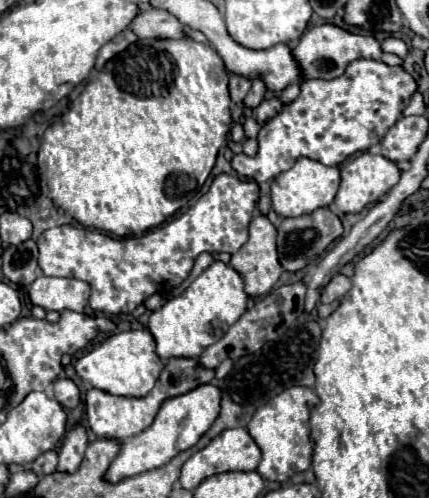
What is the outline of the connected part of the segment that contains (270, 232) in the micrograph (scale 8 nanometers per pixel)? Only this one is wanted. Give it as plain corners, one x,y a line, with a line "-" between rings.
260,214
256,218
252,218
250,238
236,254
232,254
230,266
234,270
238,270
240,276
244,278
248,296
266,296
272,290
272,286
278,282
278,278
282,274
282,266
280,266
278,250
276,250
276,226
266,216

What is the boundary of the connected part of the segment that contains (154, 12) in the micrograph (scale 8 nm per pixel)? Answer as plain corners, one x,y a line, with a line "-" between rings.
152,8
146,12
140,12
132,24
130,30
142,40
142,38
182,38
184,30
182,24
166,10

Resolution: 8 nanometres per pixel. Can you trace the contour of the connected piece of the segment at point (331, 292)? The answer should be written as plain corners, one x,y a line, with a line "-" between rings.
336,274
336,276
326,284
326,288
322,290
322,298
320,298
320,302
330,304
330,302
342,298
350,288
352,288
350,278
344,276
344,274

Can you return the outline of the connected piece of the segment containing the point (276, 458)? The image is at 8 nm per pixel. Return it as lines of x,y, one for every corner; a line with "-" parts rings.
294,386
278,396
270,398
248,422
248,432
262,450
262,460
258,464
258,474
272,482
286,482
296,472
304,472
312,466
314,442
310,436
308,420
310,420
310,404
318,402
317,394
310,388

